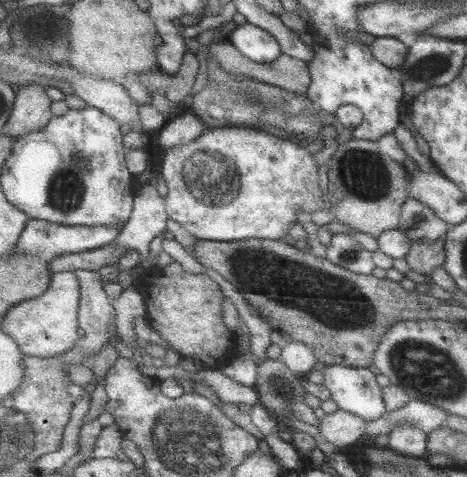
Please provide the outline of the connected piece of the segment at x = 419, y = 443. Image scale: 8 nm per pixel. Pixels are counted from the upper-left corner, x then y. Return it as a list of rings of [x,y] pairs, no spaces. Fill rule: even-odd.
[[[411,423],[399,425],[389,434],[388,448],[415,458],[427,458],[429,452],[428,434]]]

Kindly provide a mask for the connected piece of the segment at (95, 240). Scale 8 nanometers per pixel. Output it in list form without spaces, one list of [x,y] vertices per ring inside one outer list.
[[[31,218],[25,232],[22,233],[15,252],[23,252],[23,255],[39,255],[47,262],[51,262],[68,253],[86,252],[108,246],[117,239],[122,228],[125,228],[125,225],[123,227],[65,226],[47,220]]]

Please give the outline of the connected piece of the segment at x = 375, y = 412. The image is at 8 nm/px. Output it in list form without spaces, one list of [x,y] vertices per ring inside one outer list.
[[[326,365],[321,380],[331,392],[331,398],[338,402],[343,410],[358,414],[367,420],[381,418],[389,410],[384,399],[384,388],[379,386],[376,374],[369,368],[350,367],[345,365]]]

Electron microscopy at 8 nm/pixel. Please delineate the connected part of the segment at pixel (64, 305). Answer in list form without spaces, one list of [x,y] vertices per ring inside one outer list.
[[[55,273],[47,291],[34,299],[14,306],[3,320],[3,332],[11,334],[20,344],[25,355],[52,357],[63,355],[83,339],[80,329],[80,302],[82,286],[77,273]]]

